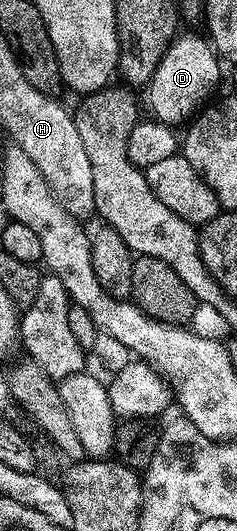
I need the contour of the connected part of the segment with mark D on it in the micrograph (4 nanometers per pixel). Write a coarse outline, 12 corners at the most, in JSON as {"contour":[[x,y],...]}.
{"contour":[[178,36],[147,87],[154,118],[175,127],[217,89],[204,36]]}

